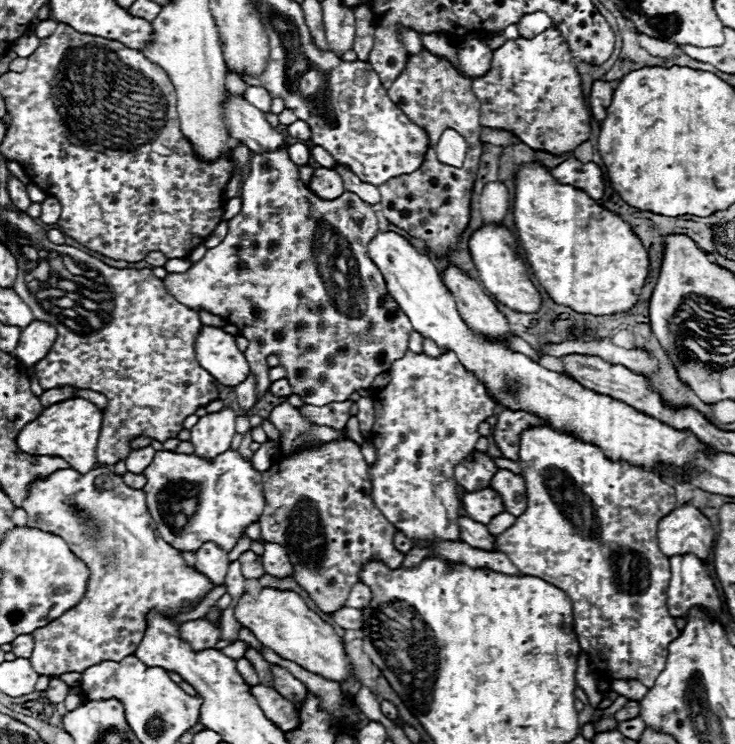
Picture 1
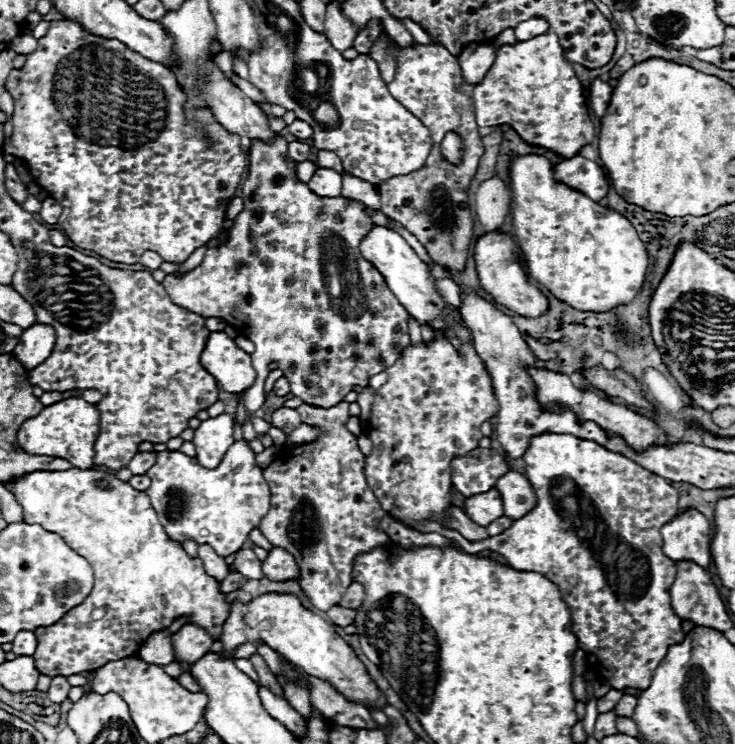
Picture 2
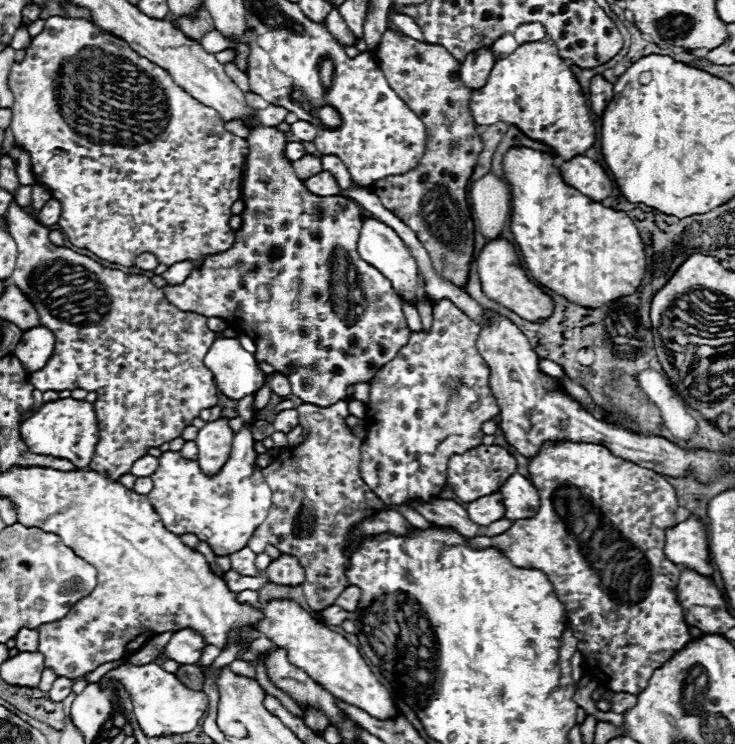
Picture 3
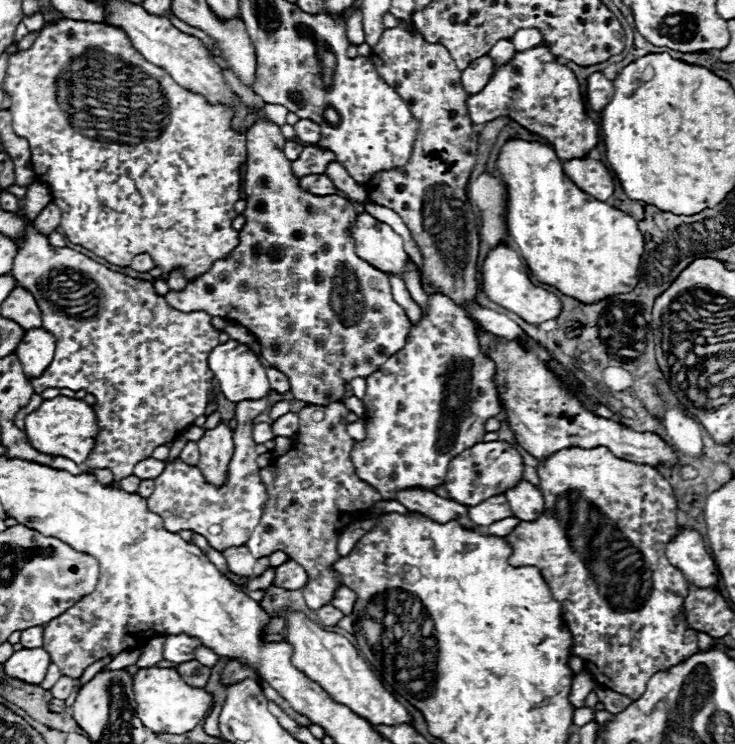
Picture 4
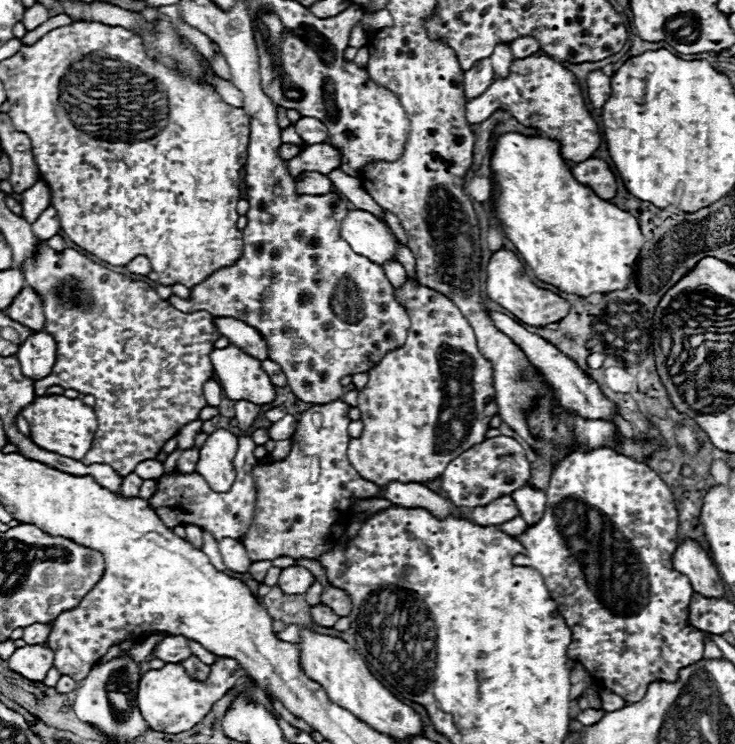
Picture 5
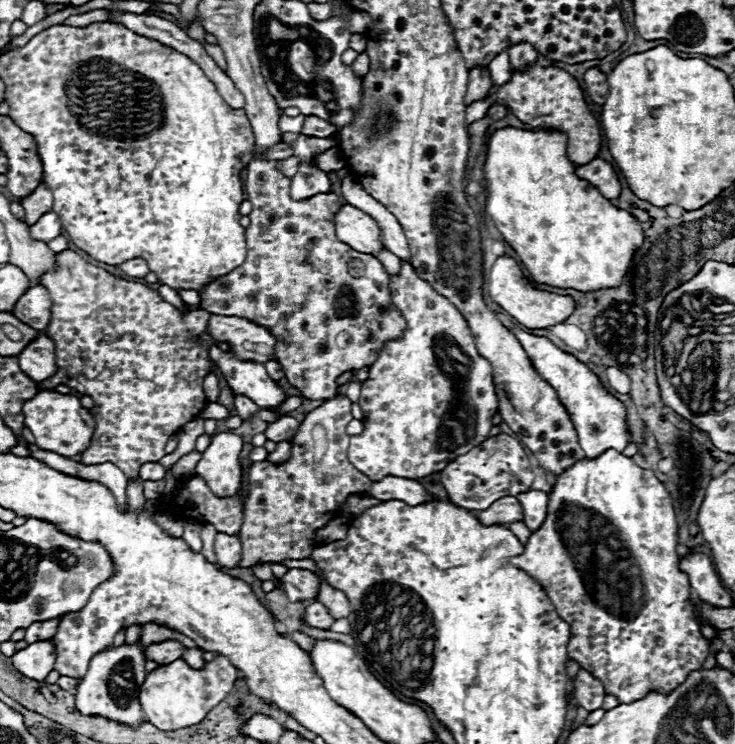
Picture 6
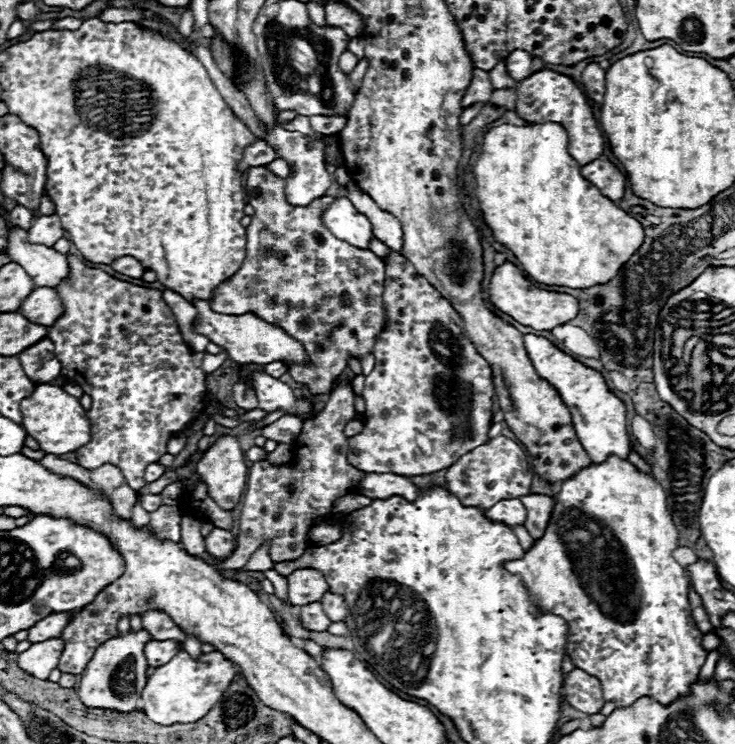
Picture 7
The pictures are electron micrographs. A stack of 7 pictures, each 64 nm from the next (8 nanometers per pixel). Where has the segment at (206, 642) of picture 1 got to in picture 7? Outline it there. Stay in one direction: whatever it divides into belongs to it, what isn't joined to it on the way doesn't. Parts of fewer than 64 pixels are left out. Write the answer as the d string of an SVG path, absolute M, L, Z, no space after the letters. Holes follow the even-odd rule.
M150 640L144 648L144 656L148 666L162 666L176 654L176 642L174 640Z

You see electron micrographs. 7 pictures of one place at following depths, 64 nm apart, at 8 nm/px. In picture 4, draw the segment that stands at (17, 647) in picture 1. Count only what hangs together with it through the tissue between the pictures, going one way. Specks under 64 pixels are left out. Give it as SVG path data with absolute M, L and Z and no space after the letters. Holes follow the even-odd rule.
M38 626L38 628L26 628L26 632L22 632L22 646L24 648L38 648L44 640L44 628Z

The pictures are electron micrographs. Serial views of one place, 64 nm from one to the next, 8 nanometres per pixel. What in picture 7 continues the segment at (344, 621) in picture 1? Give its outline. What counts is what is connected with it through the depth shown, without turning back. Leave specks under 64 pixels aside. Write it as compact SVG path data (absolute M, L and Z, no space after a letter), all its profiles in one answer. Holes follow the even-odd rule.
M314 602L314 604L306 604L300 610L300 624L308 630L316 630L316 632L324 632L328 630L328 626L332 624L330 618L324 614L322 604Z

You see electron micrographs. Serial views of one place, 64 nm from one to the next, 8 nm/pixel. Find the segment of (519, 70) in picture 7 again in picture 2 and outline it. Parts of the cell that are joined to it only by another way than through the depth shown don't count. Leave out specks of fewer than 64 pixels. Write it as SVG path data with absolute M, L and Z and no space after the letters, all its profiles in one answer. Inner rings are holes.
M532 18L526 22L520 22L516 28L516 40L532 40L534 36L540 36L542 32L548 32L548 22L544 18Z

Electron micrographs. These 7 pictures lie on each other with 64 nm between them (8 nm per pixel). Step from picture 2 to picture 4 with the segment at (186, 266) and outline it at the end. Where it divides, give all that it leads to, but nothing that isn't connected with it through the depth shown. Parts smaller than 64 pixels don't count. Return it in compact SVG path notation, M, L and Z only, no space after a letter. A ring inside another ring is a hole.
M181 269L173 270L169 274L166 283L168 284L171 290L180 291L185 287L187 281L185 280L183 275L184 274Z

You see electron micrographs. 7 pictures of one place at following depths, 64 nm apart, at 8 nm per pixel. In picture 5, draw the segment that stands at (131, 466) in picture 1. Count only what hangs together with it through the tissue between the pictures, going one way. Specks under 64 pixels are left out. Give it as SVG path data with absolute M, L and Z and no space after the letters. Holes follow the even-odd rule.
M146 460L142 464L138 464L138 468L134 470L142 480L158 480L164 474L164 464L158 460Z

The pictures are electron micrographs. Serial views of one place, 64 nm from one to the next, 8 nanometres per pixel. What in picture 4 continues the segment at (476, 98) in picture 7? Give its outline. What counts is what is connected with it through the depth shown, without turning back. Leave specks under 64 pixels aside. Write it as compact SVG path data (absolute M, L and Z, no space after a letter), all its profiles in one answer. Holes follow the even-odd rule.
M482 56L478 60L474 60L464 72L462 72L462 86L468 94L478 94L488 80L494 74L494 62L490 56Z

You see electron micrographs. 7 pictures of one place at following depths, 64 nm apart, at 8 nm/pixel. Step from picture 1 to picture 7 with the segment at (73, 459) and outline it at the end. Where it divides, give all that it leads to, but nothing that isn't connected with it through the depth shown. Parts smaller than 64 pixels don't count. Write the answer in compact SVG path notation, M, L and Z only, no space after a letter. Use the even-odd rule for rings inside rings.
M38 384L28 398L20 400L20 412L22 412L22 426L40 444L40 450L48 454L60 456L76 452L90 440L90 424L86 418L86 410L74 396L66 394L60 386Z

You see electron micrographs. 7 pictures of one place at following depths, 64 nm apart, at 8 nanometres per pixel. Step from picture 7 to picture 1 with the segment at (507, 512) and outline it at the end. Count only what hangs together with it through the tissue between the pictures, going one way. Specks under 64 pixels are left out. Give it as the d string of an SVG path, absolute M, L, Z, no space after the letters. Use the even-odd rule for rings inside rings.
M484 488L478 492L468 492L462 498L464 502L464 510L466 514L480 524L488 524L494 516L498 516L500 512L504 512L504 502L500 498L500 494L492 488Z

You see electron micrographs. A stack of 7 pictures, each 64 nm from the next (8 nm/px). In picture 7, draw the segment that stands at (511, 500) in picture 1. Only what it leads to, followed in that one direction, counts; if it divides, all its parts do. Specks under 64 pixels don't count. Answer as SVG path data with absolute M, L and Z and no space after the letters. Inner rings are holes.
M528 494L522 496L520 500L522 504L526 504L526 522L524 522L526 530L534 540L542 538L554 510L554 500L544 494Z

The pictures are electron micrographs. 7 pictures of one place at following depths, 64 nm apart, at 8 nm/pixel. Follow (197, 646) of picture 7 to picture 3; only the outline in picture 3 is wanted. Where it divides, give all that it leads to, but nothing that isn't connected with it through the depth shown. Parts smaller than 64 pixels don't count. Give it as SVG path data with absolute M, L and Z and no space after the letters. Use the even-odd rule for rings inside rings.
M182 664L176 672L178 680L182 680L182 684L186 684L192 690L202 690L204 684L204 670L198 664Z

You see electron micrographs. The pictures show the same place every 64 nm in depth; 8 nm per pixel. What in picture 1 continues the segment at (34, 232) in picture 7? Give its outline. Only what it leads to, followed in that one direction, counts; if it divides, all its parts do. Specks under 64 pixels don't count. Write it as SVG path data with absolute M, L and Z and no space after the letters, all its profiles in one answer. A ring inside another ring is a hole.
M48 196L48 198L42 202L40 220L42 220L44 224L56 224L58 218L60 218L60 212L62 212L62 204L60 204L54 196Z

